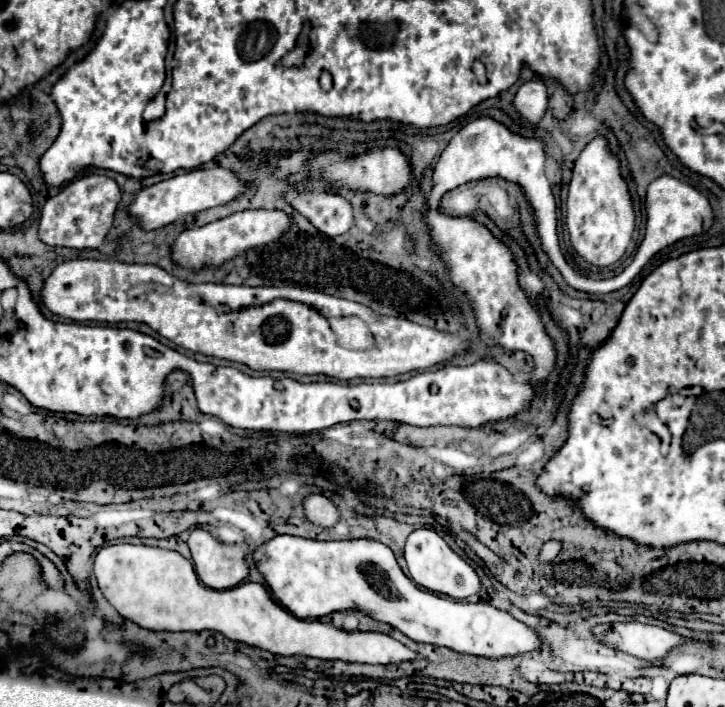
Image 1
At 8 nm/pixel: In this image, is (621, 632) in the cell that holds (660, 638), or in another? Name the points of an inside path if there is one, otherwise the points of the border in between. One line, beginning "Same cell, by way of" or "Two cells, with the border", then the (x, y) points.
Same cell, by way of (640, 638)

